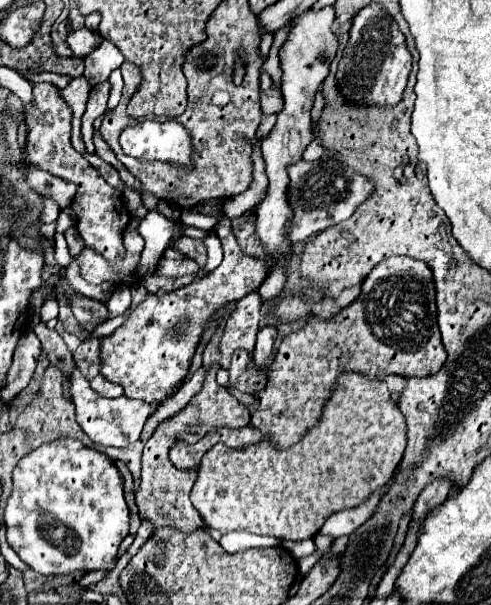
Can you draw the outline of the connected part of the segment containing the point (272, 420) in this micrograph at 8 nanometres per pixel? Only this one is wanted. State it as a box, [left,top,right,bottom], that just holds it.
[249,257,447,449]

